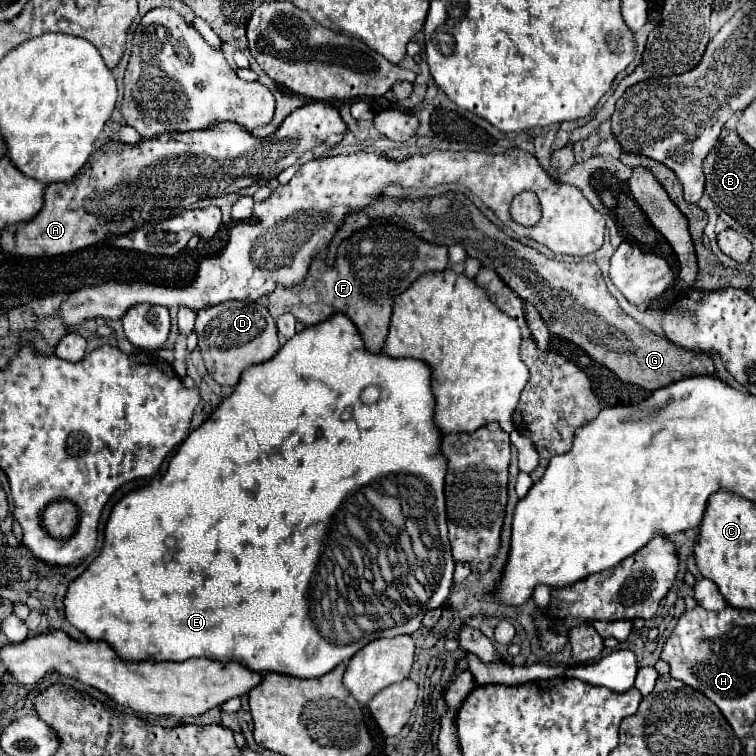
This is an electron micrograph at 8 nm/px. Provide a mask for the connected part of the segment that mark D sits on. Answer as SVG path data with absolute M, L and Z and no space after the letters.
M222 302L196 314L198 348L208 374L222 386L236 386L244 368L266 362L280 350L276 322L262 302Z

